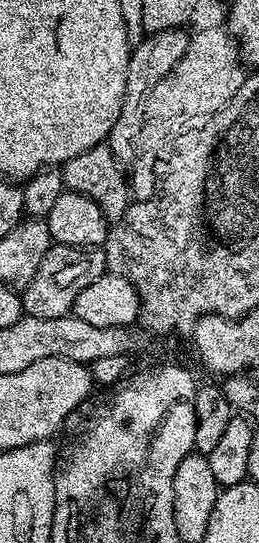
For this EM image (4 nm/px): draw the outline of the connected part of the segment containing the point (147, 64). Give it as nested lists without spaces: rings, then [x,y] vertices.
[[[171,28],[166,32],[145,35],[140,45],[131,49],[128,57],[128,73],[126,74],[126,94],[122,98],[122,110],[118,110],[118,119],[107,138],[108,149],[120,166],[130,166],[136,160],[138,142],[142,138],[142,122],[146,118],[146,102],[144,97],[162,77],[176,64],[178,58],[186,52],[190,39],[184,28]]]

